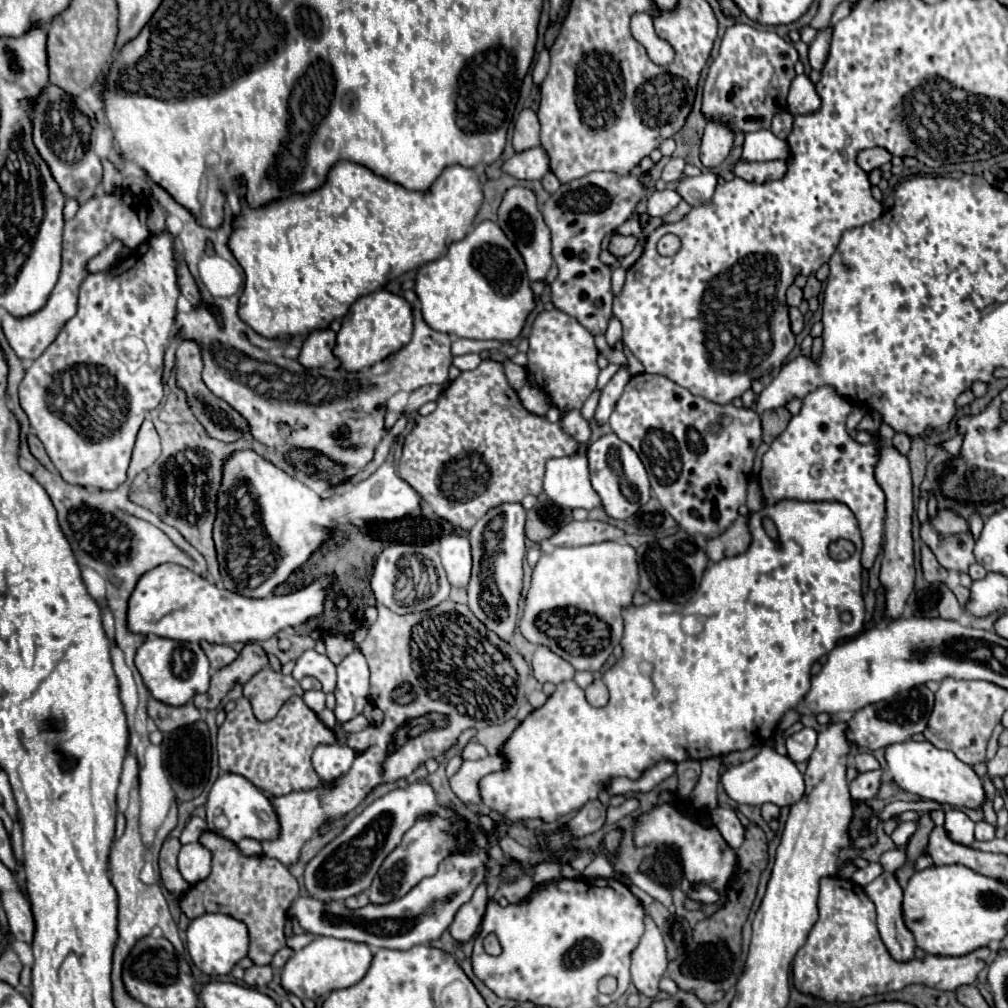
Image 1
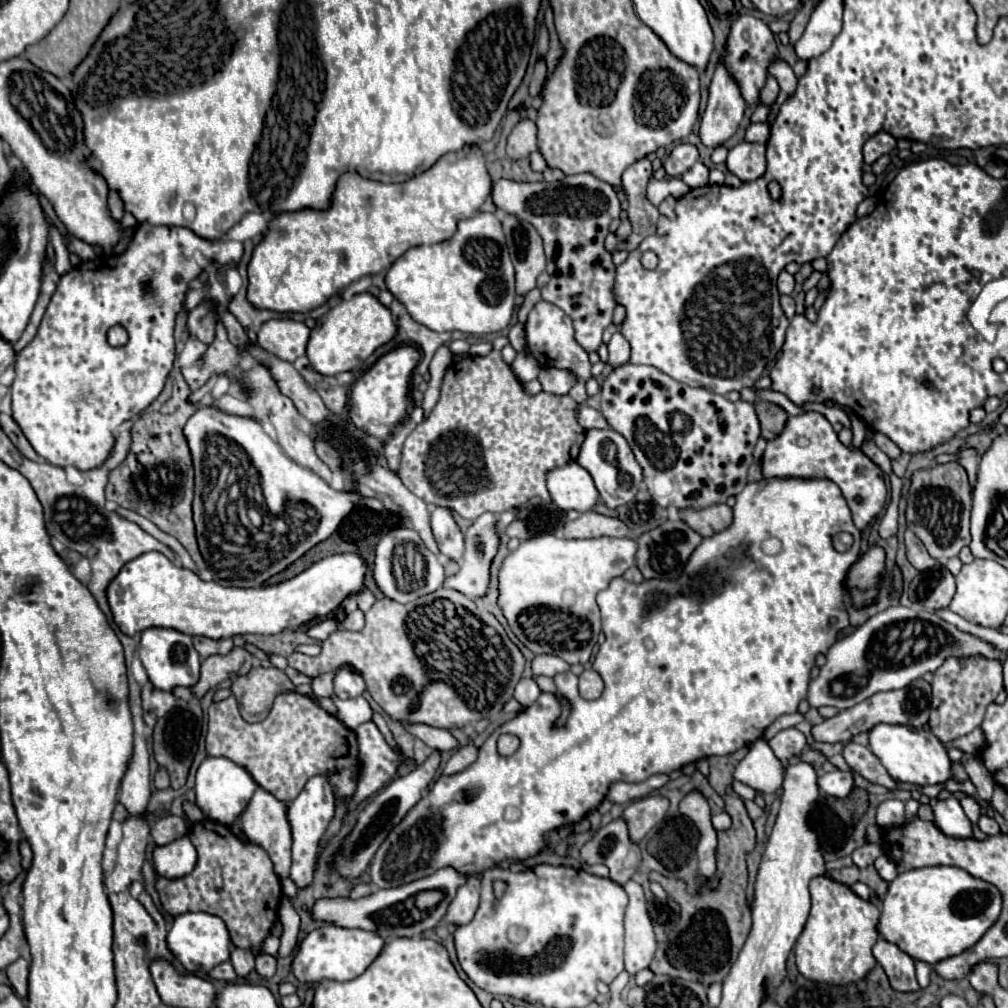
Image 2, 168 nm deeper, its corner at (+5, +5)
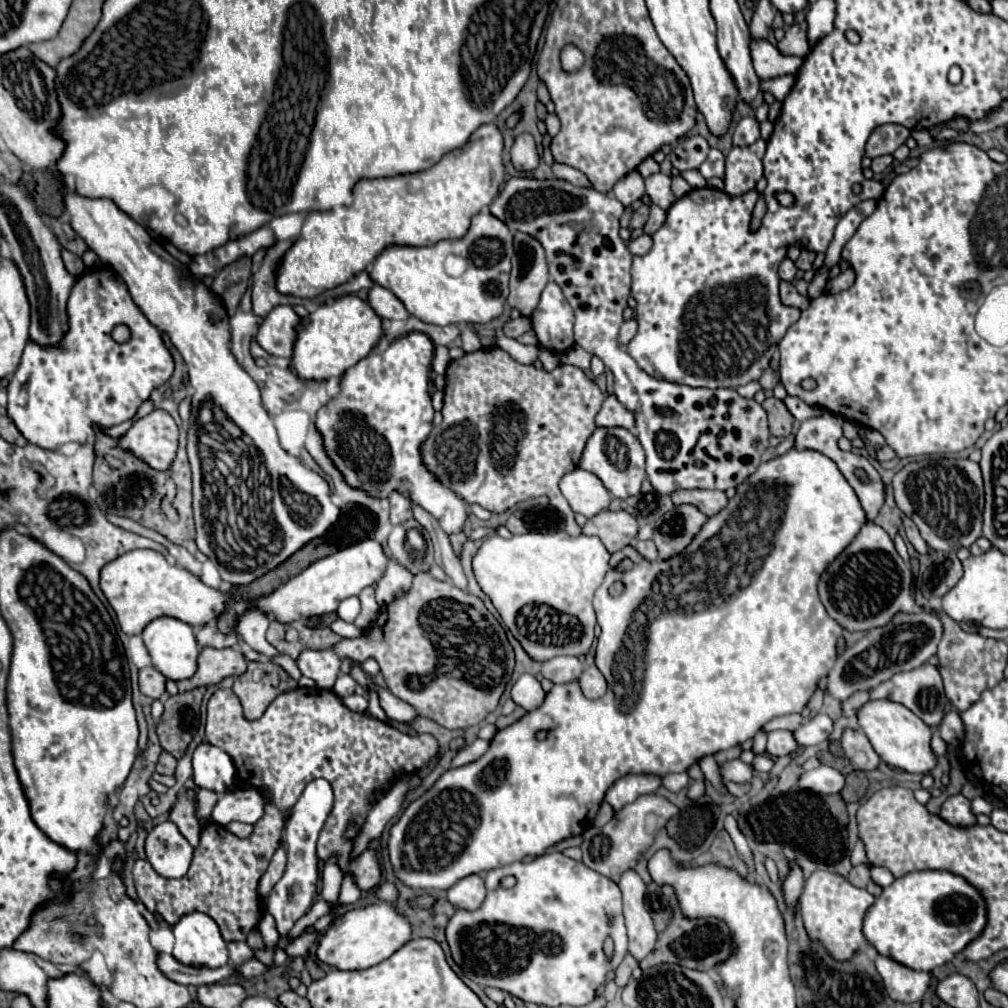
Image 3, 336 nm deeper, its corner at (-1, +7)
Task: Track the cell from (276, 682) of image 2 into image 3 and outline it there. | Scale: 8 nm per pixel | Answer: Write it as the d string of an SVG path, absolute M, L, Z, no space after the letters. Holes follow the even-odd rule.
M248 662L248 670L232 686L248 720L258 720L278 694L294 688L298 688L298 682L276 662Z

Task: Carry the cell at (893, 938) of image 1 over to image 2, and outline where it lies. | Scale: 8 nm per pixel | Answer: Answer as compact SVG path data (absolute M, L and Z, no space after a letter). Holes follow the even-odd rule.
M878 940L872 948L878 966L884 968L888 982L898 992L916 992L920 986L914 974L914 960L890 942Z

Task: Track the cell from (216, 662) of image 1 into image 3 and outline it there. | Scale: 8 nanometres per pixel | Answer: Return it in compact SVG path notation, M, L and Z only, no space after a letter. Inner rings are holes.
M214 622L198 628L196 640L200 646L210 646L210 648L230 648L238 642L238 638L234 634L222 634Z

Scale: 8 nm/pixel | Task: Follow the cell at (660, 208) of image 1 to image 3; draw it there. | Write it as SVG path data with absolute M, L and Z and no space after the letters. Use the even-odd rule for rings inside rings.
M662 172L646 178L646 194L650 196L650 200L654 204L658 204L664 210L668 210L672 206L672 202L676 200L670 192L670 176L666 176Z

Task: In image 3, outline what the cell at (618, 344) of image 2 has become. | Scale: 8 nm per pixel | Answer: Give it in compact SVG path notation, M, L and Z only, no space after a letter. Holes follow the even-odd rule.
M632 318L632 320L626 320L626 322L622 324L622 328L620 328L620 336L618 336L618 340L620 340L622 346L626 346L626 344L634 338L636 328L638 328L638 324L636 324L634 318Z

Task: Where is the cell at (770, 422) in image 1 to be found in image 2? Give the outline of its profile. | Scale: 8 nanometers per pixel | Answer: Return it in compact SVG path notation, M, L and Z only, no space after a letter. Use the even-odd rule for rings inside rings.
M766 400L756 402L756 414L758 414L760 426L762 426L762 436L766 440L776 438L784 430L784 424L788 420L788 414L780 406L766 402Z

